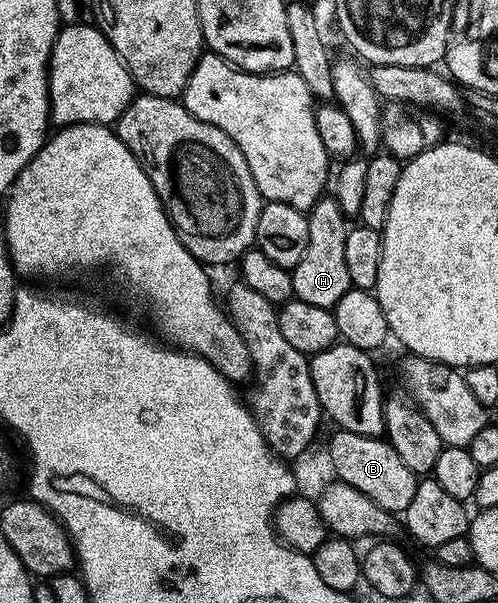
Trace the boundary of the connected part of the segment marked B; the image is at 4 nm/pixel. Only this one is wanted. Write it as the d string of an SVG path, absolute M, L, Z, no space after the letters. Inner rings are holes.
M339 429L333 430L332 440L328 443L326 455L331 460L335 478L341 483L358 489L389 513L403 513L414 498L418 477L402 462L402 457L394 453L394 449L384 437L362 437L358 433L350 433Z

